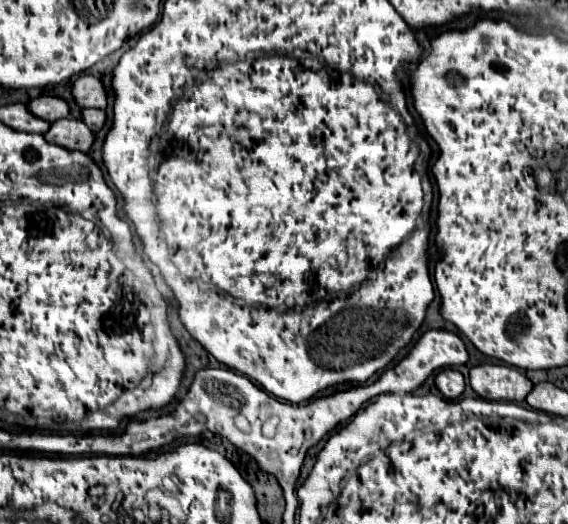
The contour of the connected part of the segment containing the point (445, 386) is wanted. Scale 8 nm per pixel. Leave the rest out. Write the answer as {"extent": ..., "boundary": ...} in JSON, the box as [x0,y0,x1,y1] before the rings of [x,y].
{"extent":[436,369,464,399],"boundary":[[[444,369],[436,375],[436,387],[446,399],[458,399],[464,391],[464,377],[456,369]]]}

